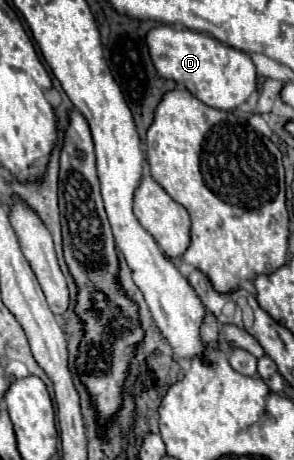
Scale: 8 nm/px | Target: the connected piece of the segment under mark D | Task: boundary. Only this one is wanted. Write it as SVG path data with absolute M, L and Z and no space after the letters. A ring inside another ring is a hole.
M156 26L146 34L146 44L152 54L156 72L182 84L192 96L196 96L206 106L218 110L234 110L248 100L256 90L256 66L252 58L236 48L230 48L212 36L188 28L176 26Z

